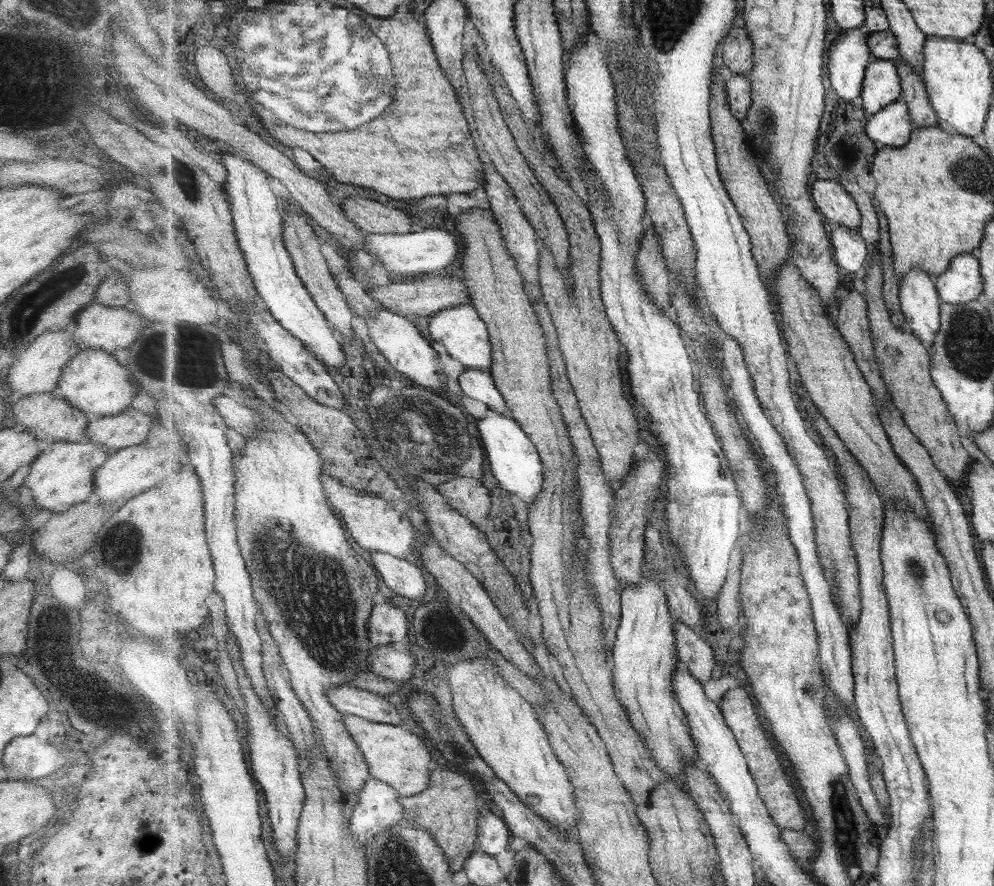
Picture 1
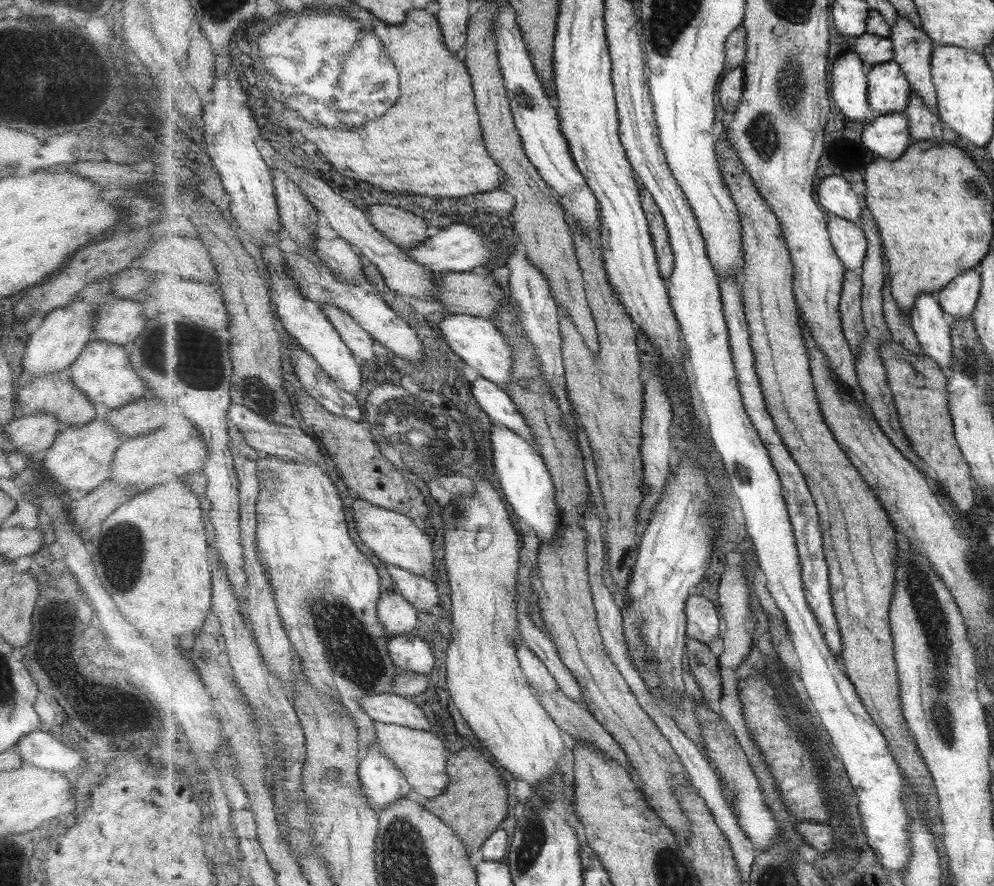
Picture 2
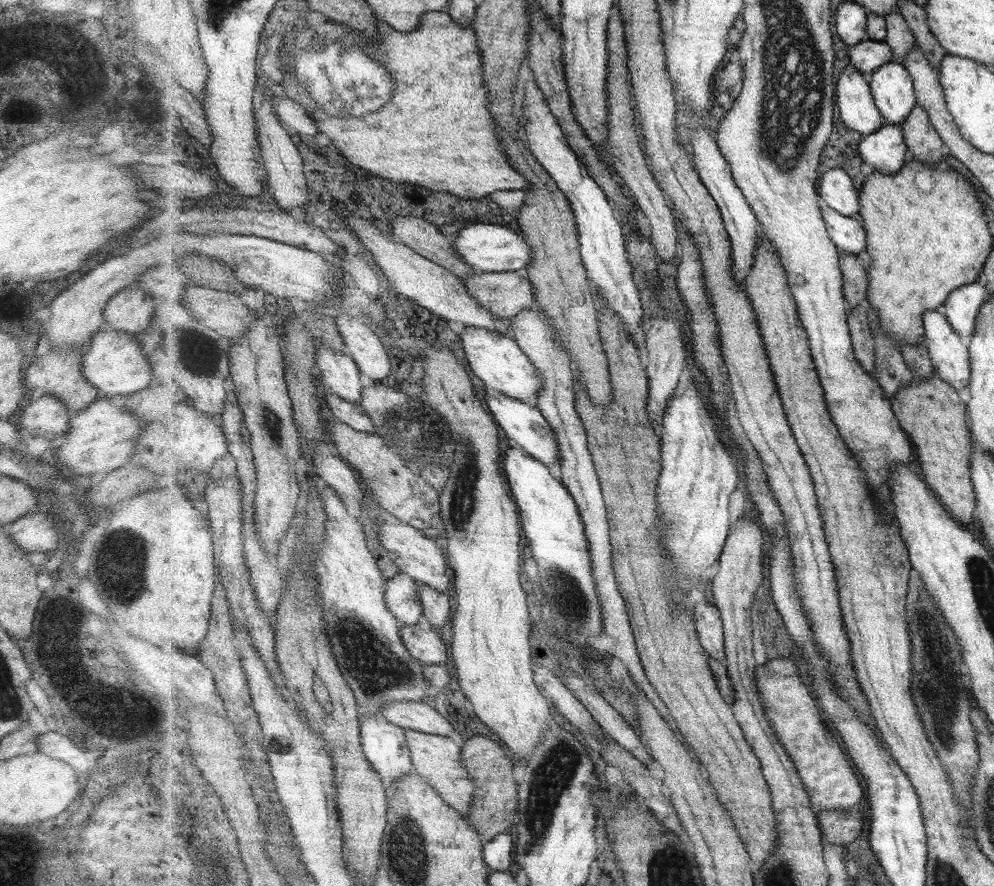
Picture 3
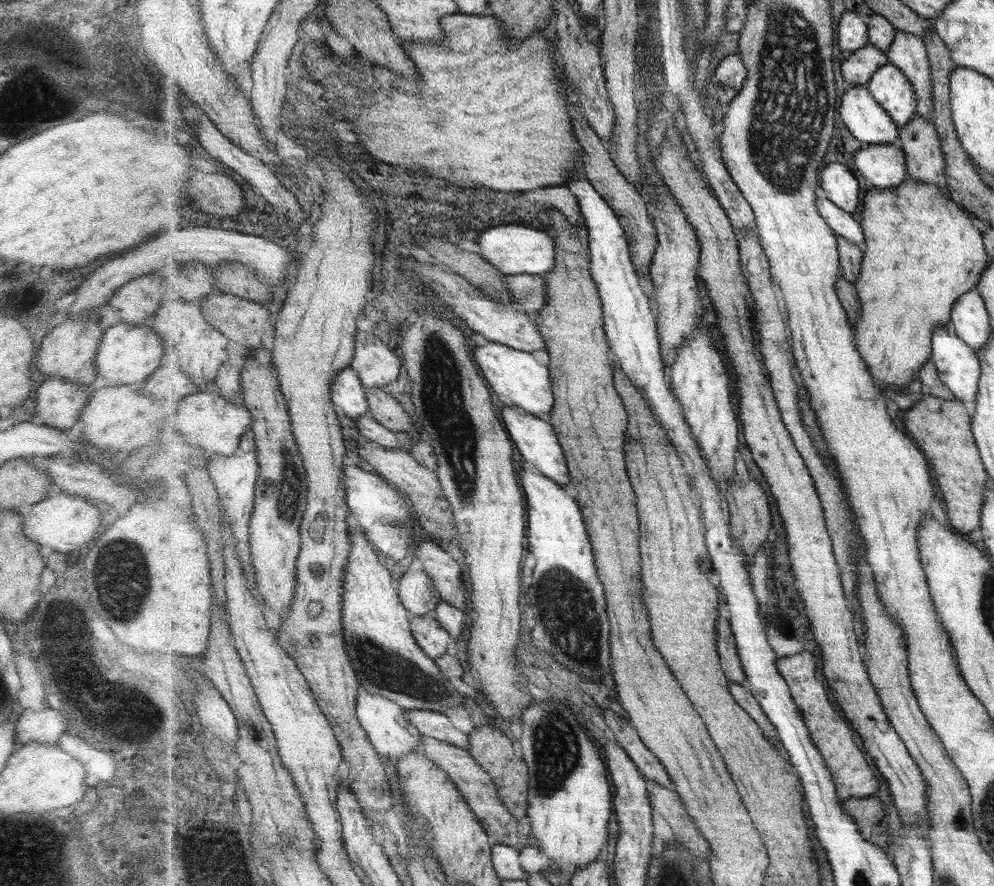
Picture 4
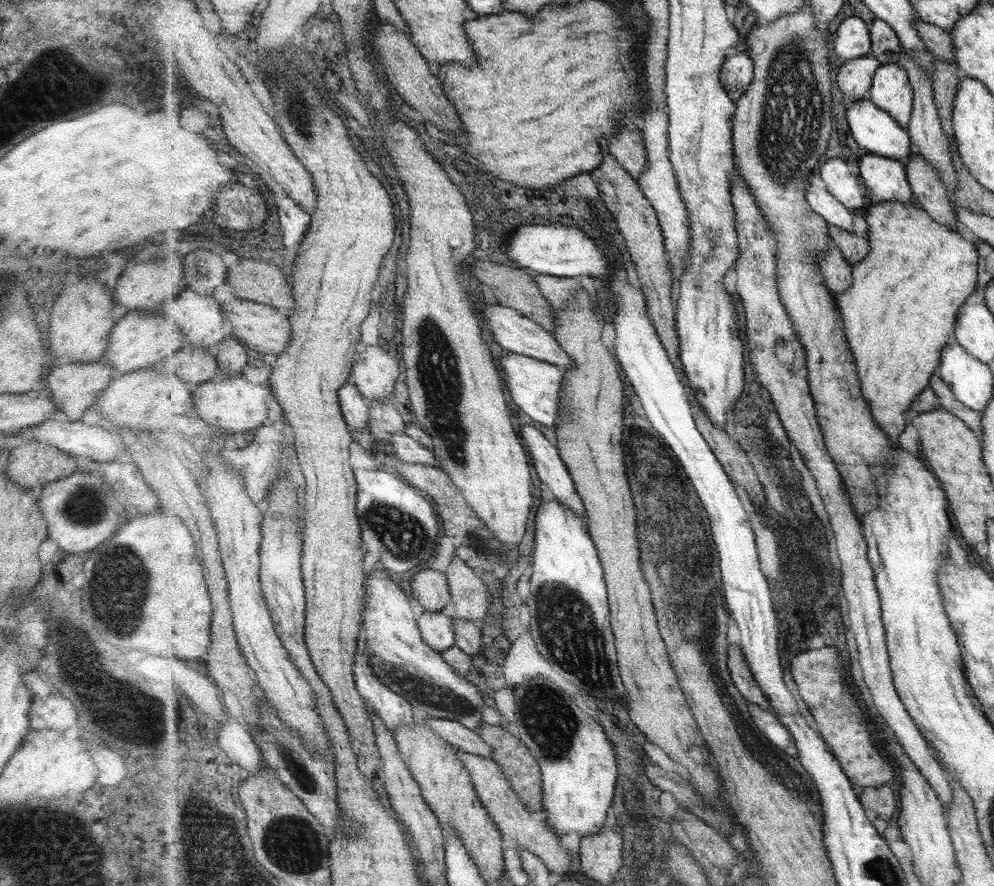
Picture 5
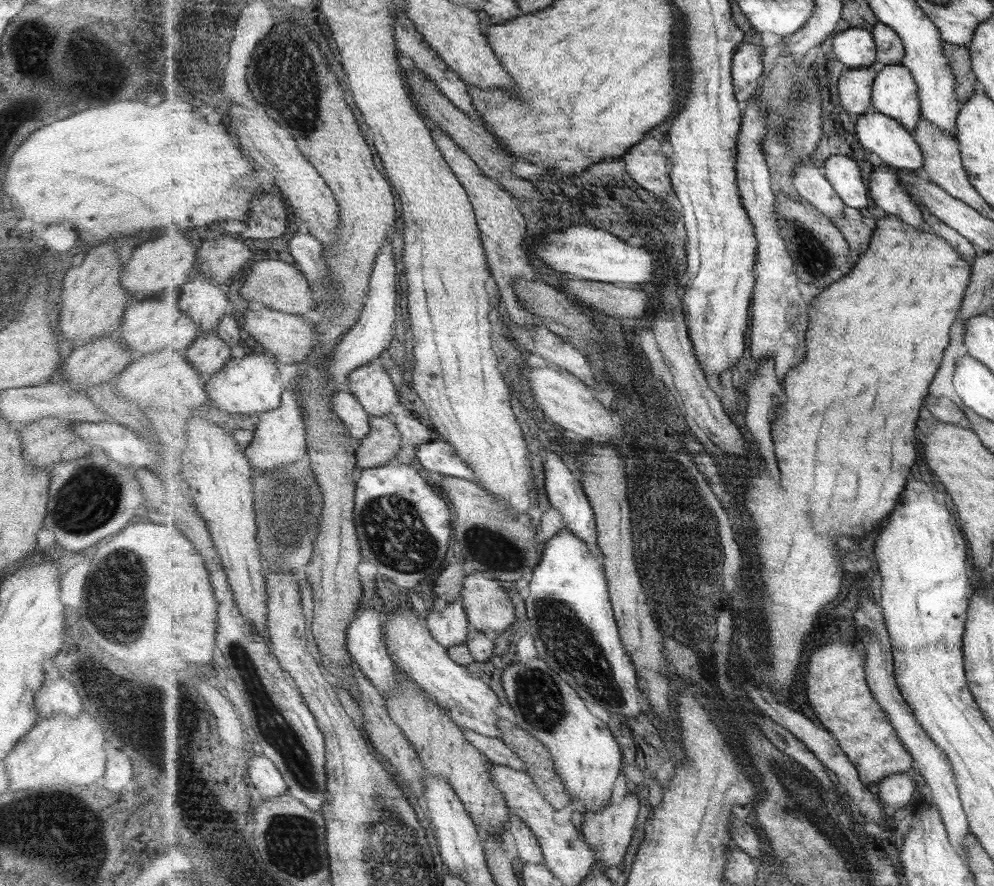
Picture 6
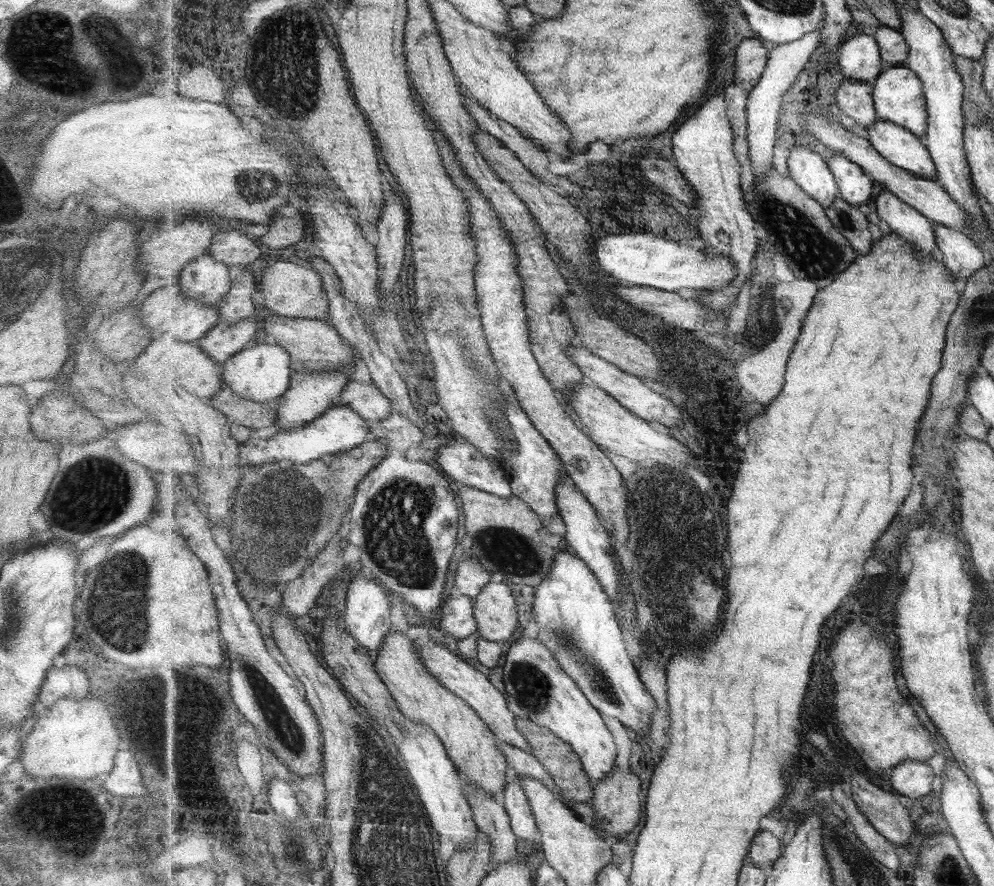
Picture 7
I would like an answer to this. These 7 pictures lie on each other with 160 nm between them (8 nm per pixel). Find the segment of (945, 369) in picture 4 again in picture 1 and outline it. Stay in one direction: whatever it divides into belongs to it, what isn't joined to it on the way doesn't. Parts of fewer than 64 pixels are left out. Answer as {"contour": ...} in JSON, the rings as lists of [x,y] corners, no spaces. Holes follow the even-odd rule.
{"contour":[[[913,269],[908,275],[900,282],[900,305],[911,331],[929,347],[942,328],[943,300],[928,272]]]}

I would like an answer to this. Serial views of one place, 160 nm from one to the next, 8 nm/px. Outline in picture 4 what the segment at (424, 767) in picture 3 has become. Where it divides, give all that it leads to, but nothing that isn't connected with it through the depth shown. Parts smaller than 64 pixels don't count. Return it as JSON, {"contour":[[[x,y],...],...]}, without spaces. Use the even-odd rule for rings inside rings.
{"contour":[[[422,735],[421,744],[424,747],[426,756],[439,766],[439,768],[443,769],[449,775],[449,778],[458,786],[459,792],[469,802],[471,810],[474,811],[479,822],[482,822],[482,825],[486,827],[487,834],[495,842],[511,845],[517,847],[519,850],[527,848],[527,846],[535,846],[536,841],[534,840],[534,836],[519,834],[519,828],[517,828],[519,822],[517,822],[515,815],[510,813],[506,803],[502,801],[501,794],[498,793],[497,782],[483,769],[483,766],[478,763],[473,754],[463,747],[458,747],[427,735]]]}

